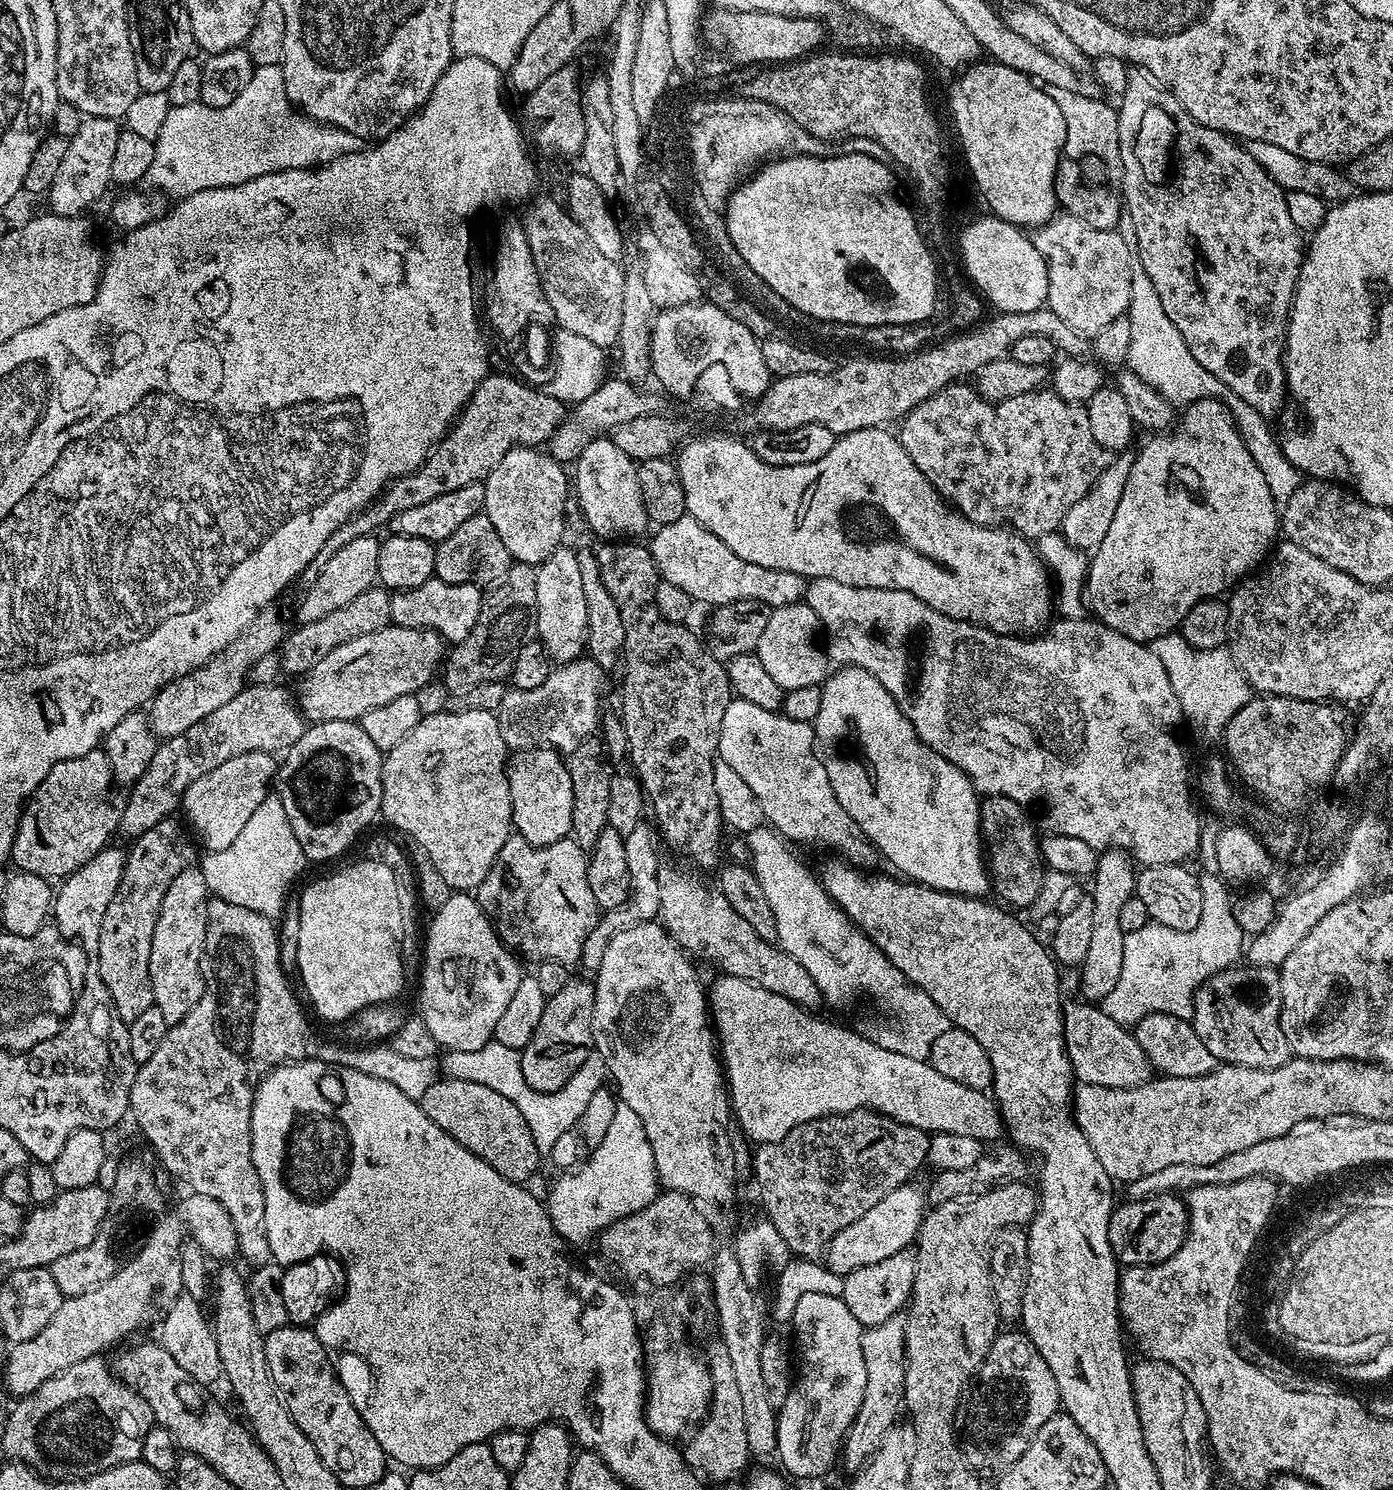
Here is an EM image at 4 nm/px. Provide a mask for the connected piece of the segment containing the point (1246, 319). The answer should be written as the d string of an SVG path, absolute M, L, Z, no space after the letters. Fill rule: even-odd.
M1143 70L1129 71L1128 85L1124 95L1118 100L1118 146L1122 150L1122 170L1118 174L1119 191L1126 209L1126 220L1132 223L1132 232L1136 235L1135 251L1150 282L1154 282L1154 290L1158 290L1158 299L1162 302L1162 310L1166 310L1166 318L1170 318L1174 326L1178 326L1178 334L1182 334L1186 346L1190 346L1190 354L1194 354L1194 358L1198 358L1198 362L1206 366L1206 370L1210 370L1210 374L1214 374L1218 382L1225 384L1230 392L1238 394L1238 398L1242 398L1246 406L1254 406L1258 414L1273 418L1272 416L1279 414L1284 396L1286 400L1289 395L1288 375L1284 372L1284 338L1288 335L1288 318L1292 314L1292 299L1296 296L1296 279L1300 277L1300 265L1306 255L1305 241L1300 241L1302 233L1286 210L1284 189L1278 187L1274 178L1270 178L1270 174L1266 174L1266 170L1262 170L1262 166L1258 166L1254 158L1250 158L1241 143L1190 118L1178 98L1174 98L1167 88L1157 84Z

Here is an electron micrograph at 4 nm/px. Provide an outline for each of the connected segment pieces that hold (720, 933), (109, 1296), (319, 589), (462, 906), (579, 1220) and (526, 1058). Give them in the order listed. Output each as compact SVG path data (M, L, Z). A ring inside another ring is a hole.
M668 866L658 870L658 920L673 942L683 948L689 957L717 964L721 973L757 984L762 990L770 990L770 994L778 994L802 1009L816 1010L822 1004L818 982L814 982L814 978L810 978L810 974L773 941L758 938L754 926L750 926L750 922L746 922L746 918L742 918L730 902L726 902L724 895L715 887L707 888L695 876L697 873L692 872Z
M161 1215L156 1225L152 1228L152 1233L144 1240L144 1245L137 1250L136 1256L121 1263L117 1267L113 1276L102 1282L96 1288L86 1290L85 1293L77 1296L70 1296L61 1299L58 1310L50 1322L34 1338L26 1342L18 1342L11 1345L7 1350L8 1361L4 1364L4 1384L13 1392L13 1397L19 1398L29 1396L42 1382L54 1378L58 1374L65 1372L70 1366L82 1362L91 1356L100 1356L103 1348L108 1348L111 1344L116 1344L119 1340L124 1340L132 1332L132 1327L136 1324L136 1316L144 1316L151 1310L154 1296L159 1292L169 1292L169 1297L175 1298L182 1292L182 1266L180 1265L180 1250L185 1243L185 1225L179 1215Z
M375 535L355 538L343 546L326 566L322 566L315 573L316 577L313 578L312 585L305 590L304 597L296 608L295 623L302 625L318 622L318 618L323 618L325 614L331 614L333 610L339 610L342 606L347 606L353 598L358 598L358 594L373 587L377 583L379 549L380 540Z
M464 890L457 891L446 898L446 902L442 902L442 906L435 909L431 916L428 937L424 940L424 973L420 976L418 1015L424 1019L427 1029L441 1049L478 1050L493 1039L495 1027L521 980L521 961L505 948L475 895Z
M623 1106L617 1107L610 1130L576 1170L573 1176L564 1176L553 1186L548 1200L546 1196L554 1230L569 1245L595 1241L605 1228L642 1210L658 1194L654 1150L650 1150L646 1130L642 1130L642 1118Z
M570 978L558 994L547 997L533 1037L520 1052L522 1078L535 1092L557 1092L593 1055L592 1023L596 986L591 979Z

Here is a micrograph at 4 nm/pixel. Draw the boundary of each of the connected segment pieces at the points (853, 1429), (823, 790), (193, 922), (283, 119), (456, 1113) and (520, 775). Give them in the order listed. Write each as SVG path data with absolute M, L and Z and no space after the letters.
M897 1314L886 1318L873 1328L862 1331L862 1358L866 1362L866 1390L862 1394L862 1406L848 1427L842 1449L842 1468L855 1474L872 1459L884 1445L884 1439L893 1431L896 1415L902 1412L904 1402L904 1324L905 1317Z
M733 698L730 706L726 706L726 714L722 714L722 730L716 751L722 763L730 766L730 770L735 770L750 785L750 790L758 794L765 821L779 832L785 841L793 845L821 844L822 847L829 848L841 861L861 870L875 869L872 867L876 860L878 861L876 847L862 834L854 818L850 818L850 814L842 810L842 802L838 802L834 786L830 786L830 778L826 778L826 766L820 760L815 743L816 729L812 724L794 722L792 718L786 718L783 711L762 710L762 706L754 706L754 702Z
M193 866L182 870L182 874L170 882L170 890L166 890L166 898L162 898L162 910L158 910L158 926L154 926L154 942L150 946L148 977L153 1005L162 1010L162 1018L166 1018L169 1026L179 1024L194 1006L198 1006L198 998L202 998L204 979L200 963L206 946L209 899L206 878L199 867Z
M271 64L253 71L250 82L246 82L246 90L242 90L242 94L238 94L238 98L234 98L230 106L211 108L197 103L169 107L166 122L162 122L162 130L158 130L155 138L154 162L150 165L146 180L147 183L152 183L149 185L155 191L164 193L165 197L183 198L207 188L238 186L262 174L319 168L321 164L334 162L334 158L359 152L361 147L359 136L341 128L334 128L330 124L322 124L318 120L311 120L303 112L294 110L294 105L286 94L283 67L280 64Z
M442 1076L426 1089L426 1093L420 1097L418 1103L436 1126L450 1134L464 1149L470 1150L476 1157L486 1161L492 1169L498 1170L499 1174L512 1184L523 1185L535 1174L542 1160L542 1154L537 1150L533 1134L525 1118L522 1117L522 1112L518 1110L518 1106L515 1106L514 1102L506 1098L504 1094L499 1094L498 1090L493 1090L490 1086L479 1085L478 1082Z
M526 748L517 751L506 765L510 802L512 803L513 829L526 842L534 846L546 846L565 839L572 830L572 811L574 810L574 790L570 786L570 774L565 757L553 748Z

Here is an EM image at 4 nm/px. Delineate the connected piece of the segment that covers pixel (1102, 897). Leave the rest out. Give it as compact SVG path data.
M1104 850L1099 853L1096 870L1090 880L1096 885L1092 888L1090 899L1094 906L1094 922L1090 937L1090 950L1086 950L1086 958L1079 965L1080 992L1079 995L1088 1002L1103 1002L1106 994L1114 990L1118 982L1118 974L1122 972L1122 946L1125 932L1118 922L1118 914L1125 902L1136 891L1136 873L1134 861L1127 852L1119 850Z

